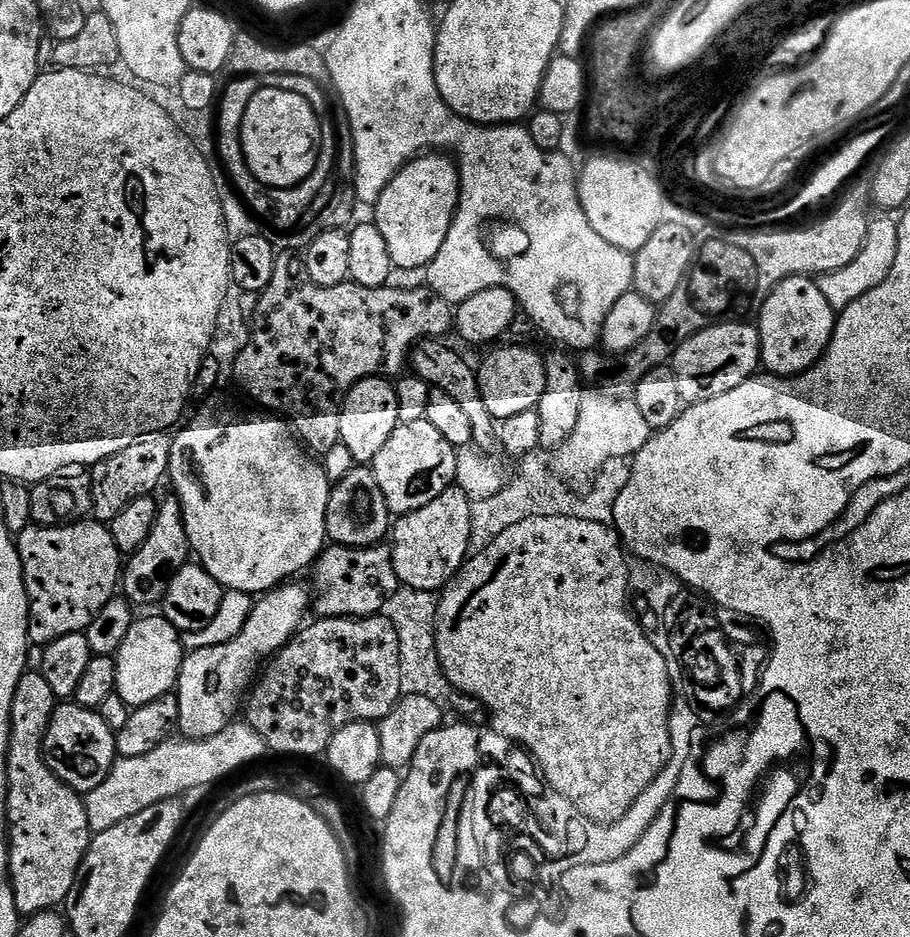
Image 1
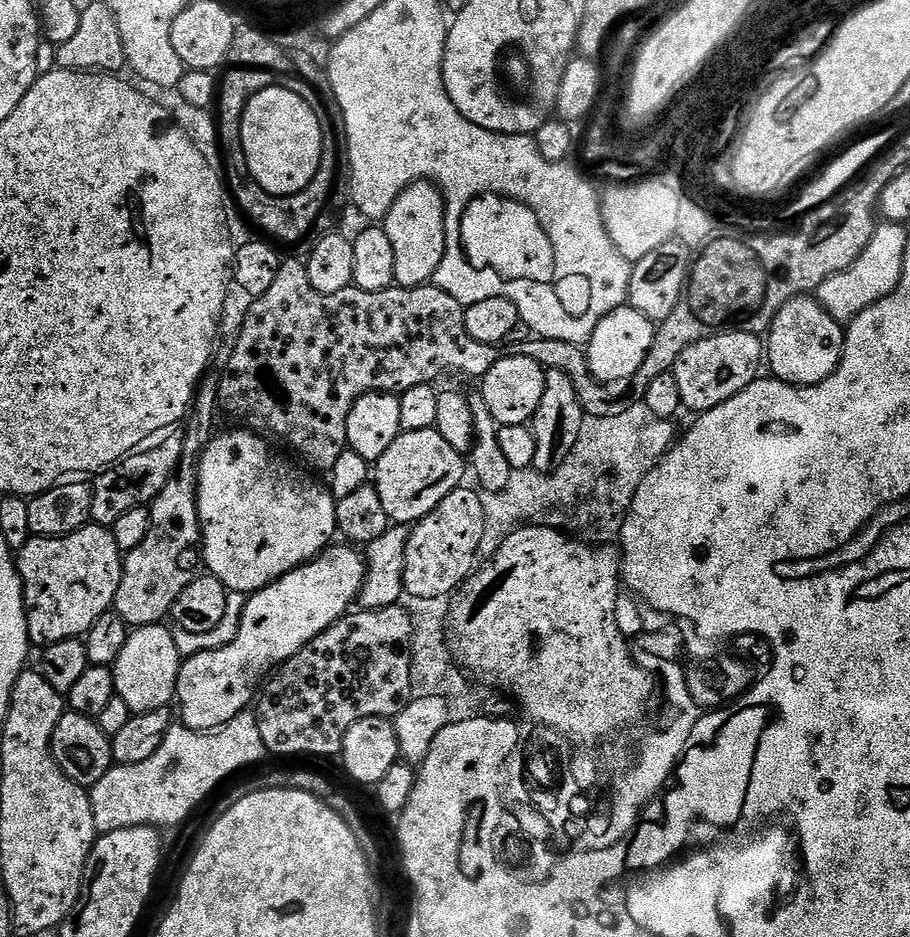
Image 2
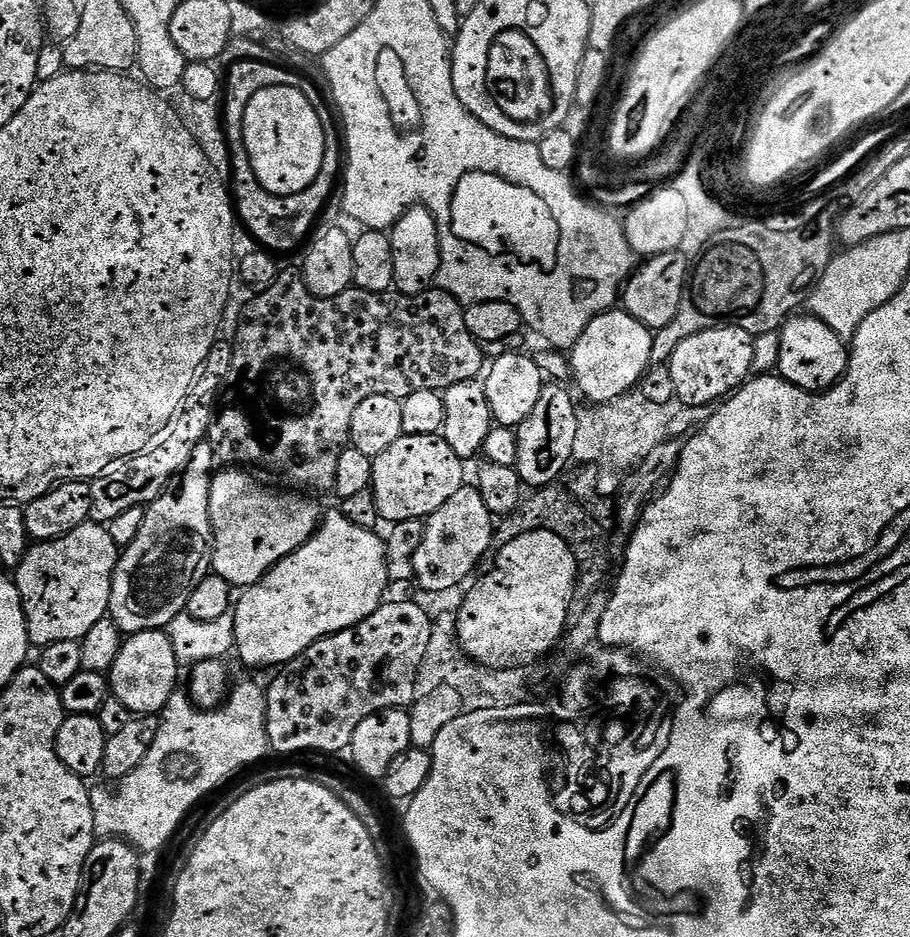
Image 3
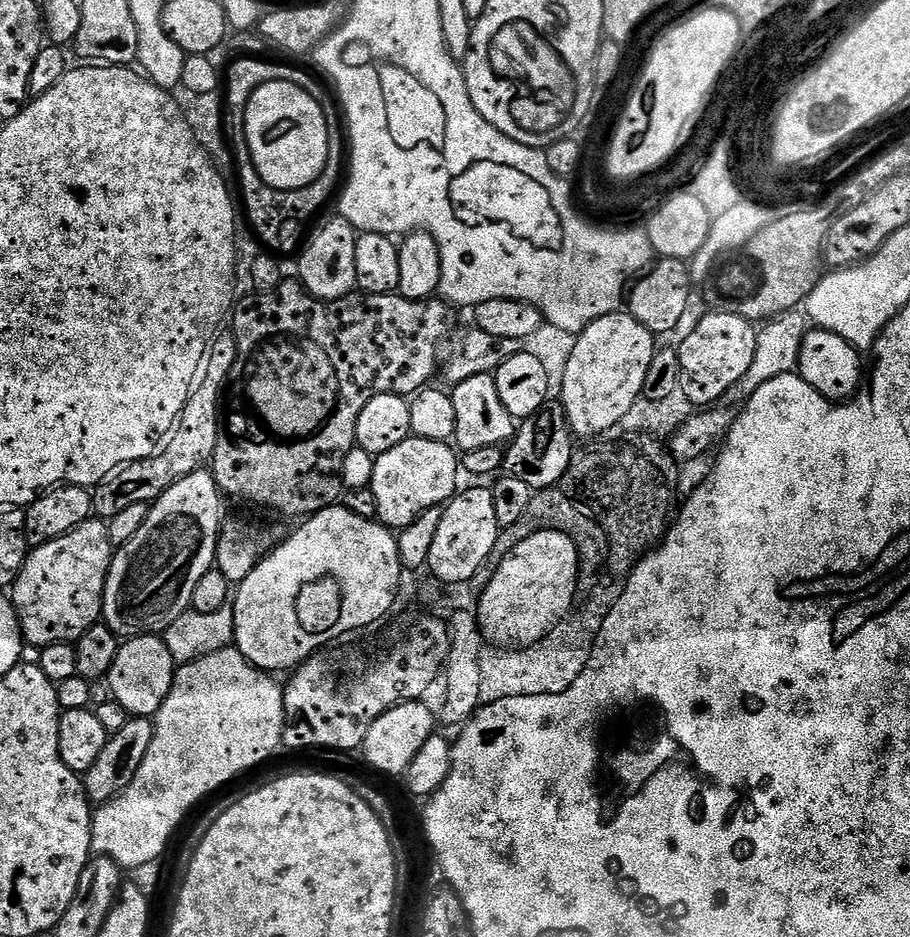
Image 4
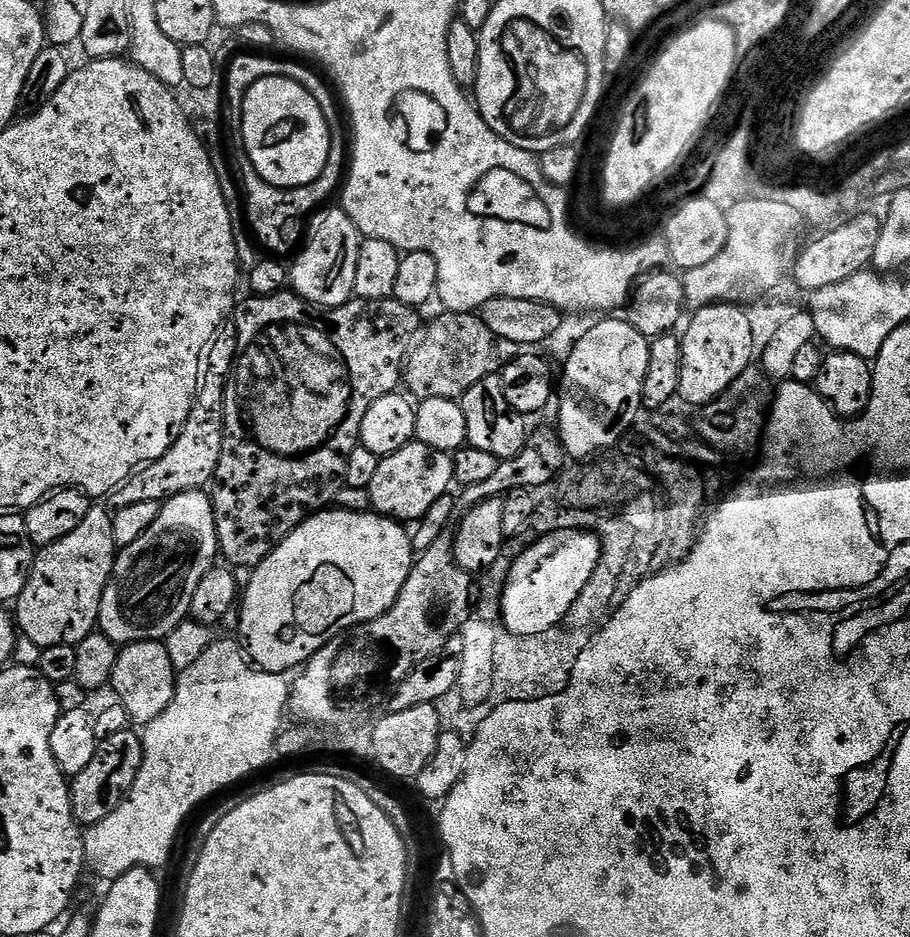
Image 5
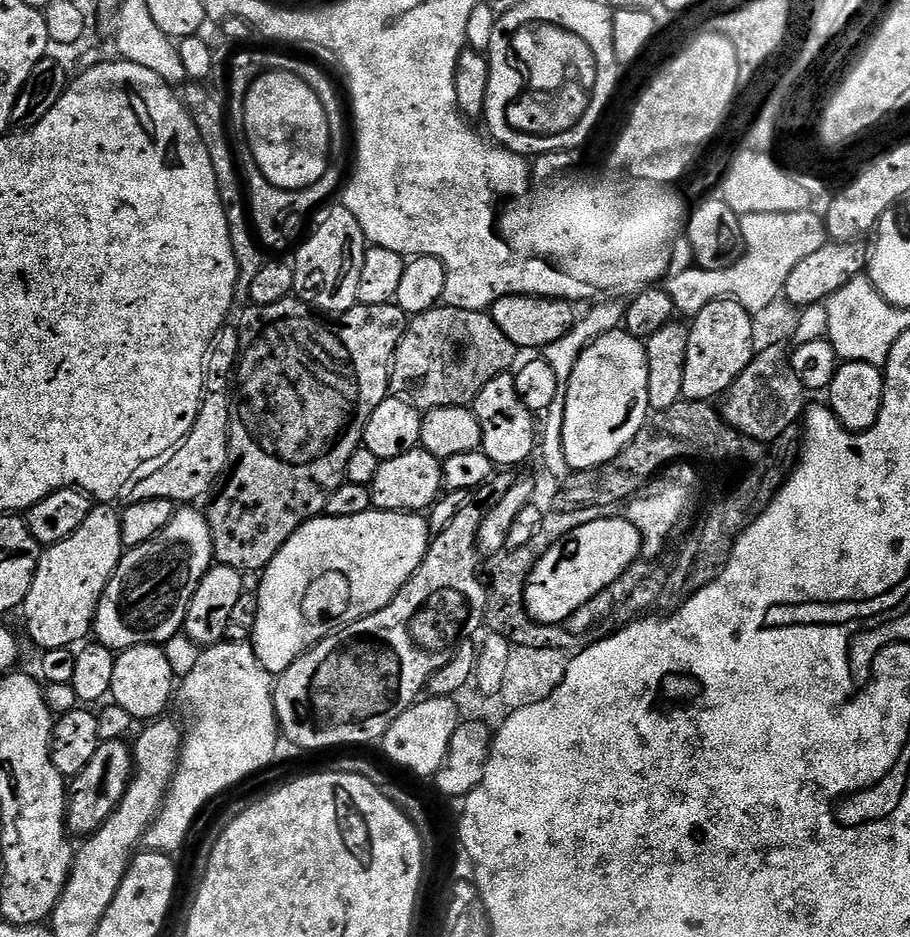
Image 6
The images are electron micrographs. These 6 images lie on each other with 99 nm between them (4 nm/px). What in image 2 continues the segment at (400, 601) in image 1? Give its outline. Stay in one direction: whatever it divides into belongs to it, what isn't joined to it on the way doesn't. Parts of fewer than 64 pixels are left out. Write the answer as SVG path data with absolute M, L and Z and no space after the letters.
M405 593L404 596L401 597L401 607L408 610L408 612L411 615L411 622L413 625L413 639L412 639L412 650L411 650L411 670L410 670L410 688L411 688L411 694L413 699L418 698L436 698L436 697L442 697L449 701L449 717L451 719L454 719L455 721L464 721L464 720L472 720L474 717L481 715L485 709L484 704L486 702L486 692L485 690L478 684L478 682L472 682L476 684L469 685L467 680L467 675L459 668L459 665L456 664L455 660L452 657L452 651L451 648L448 645L448 639L447 639L447 622L448 622L448 614L449 609L448 606L448 600L445 596L439 596L438 598L418 598L417 596L410 595L408 593Z

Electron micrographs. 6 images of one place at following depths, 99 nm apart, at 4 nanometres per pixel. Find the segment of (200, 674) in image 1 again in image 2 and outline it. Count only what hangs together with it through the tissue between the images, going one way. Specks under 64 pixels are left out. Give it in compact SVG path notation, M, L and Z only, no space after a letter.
M336 547L325 548L316 559L292 569L273 584L267 584L261 592L251 593L234 640L220 648L196 653L181 663L175 703L180 704L178 716L186 727L195 732L211 732L230 723L237 714L249 707L248 703L251 700L253 703L257 699L266 678L271 677L281 664L286 663L294 654L298 654L314 637L325 632L334 622L349 615L350 609L357 603L360 591L364 589L366 560L361 553L360 556L356 553L359 551L355 547Z

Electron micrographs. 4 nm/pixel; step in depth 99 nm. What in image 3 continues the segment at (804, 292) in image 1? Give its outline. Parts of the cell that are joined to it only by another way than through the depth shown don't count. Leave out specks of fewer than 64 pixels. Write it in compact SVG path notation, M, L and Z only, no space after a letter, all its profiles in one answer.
M796 314L780 329L779 375L807 392L826 392L848 370L850 348L826 322L811 314Z

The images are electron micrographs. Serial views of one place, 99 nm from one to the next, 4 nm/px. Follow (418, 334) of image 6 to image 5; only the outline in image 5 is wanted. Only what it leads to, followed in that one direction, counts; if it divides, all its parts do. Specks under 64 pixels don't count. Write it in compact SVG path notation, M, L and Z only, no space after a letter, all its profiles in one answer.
M444 312L428 328L425 329L419 344L409 355L404 368L404 384L407 391L419 401L430 398L446 398L459 401L466 390L476 385L484 377L499 375L510 362L521 355L521 345L499 338L477 313Z

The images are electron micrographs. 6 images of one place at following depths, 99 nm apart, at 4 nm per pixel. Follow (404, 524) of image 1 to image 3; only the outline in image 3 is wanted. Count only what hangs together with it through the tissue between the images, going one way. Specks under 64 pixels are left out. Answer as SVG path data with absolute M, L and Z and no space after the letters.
M465 486L460 488L458 494L454 494L454 498L442 502L442 506L438 506L438 510L434 510L434 514L427 517L424 537L414 556L415 583L420 583L419 587L426 592L463 585L465 583L464 579L479 566L480 559L487 554L488 547L493 547L493 533L494 517L491 510L486 506L486 502L482 502L479 487Z

